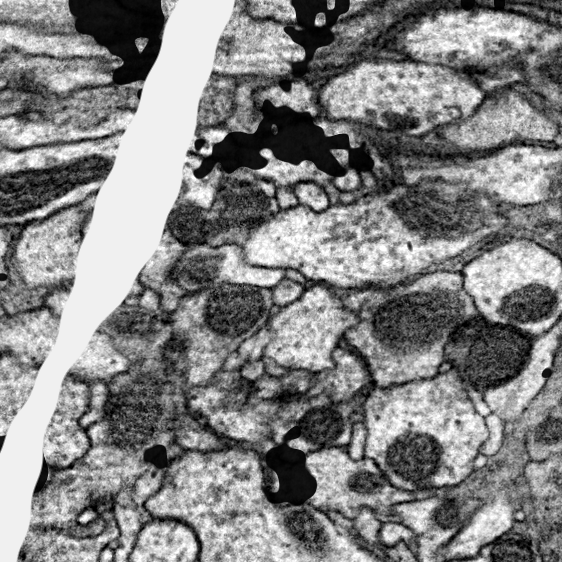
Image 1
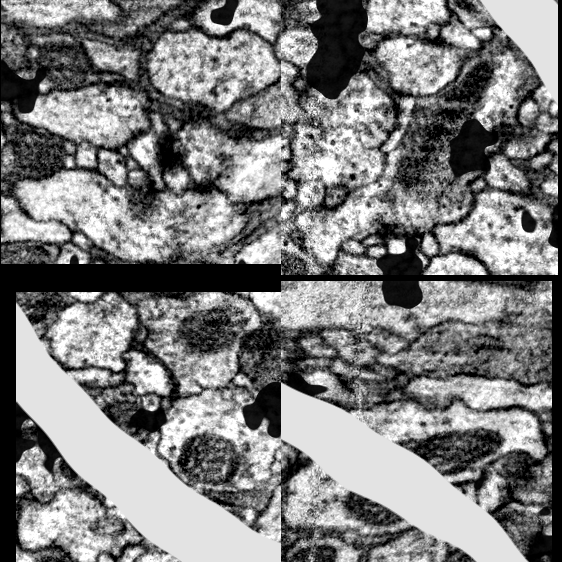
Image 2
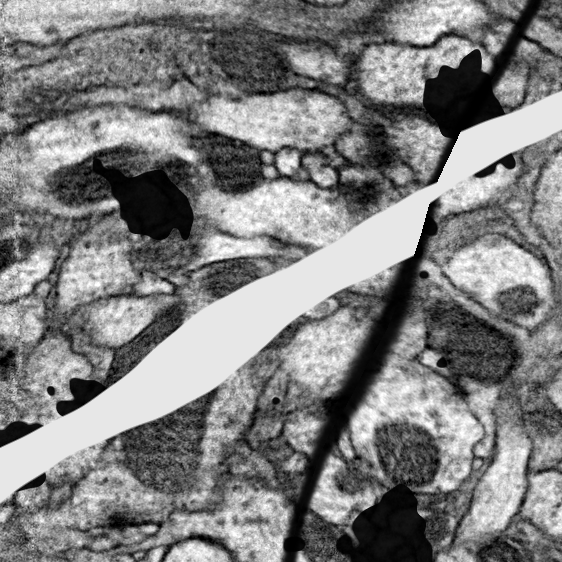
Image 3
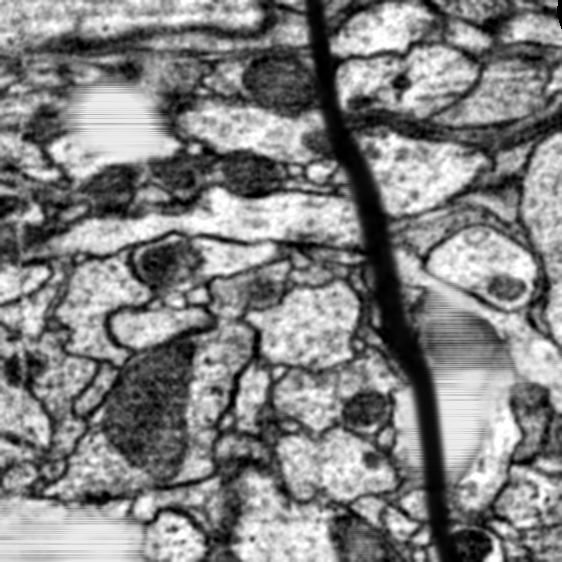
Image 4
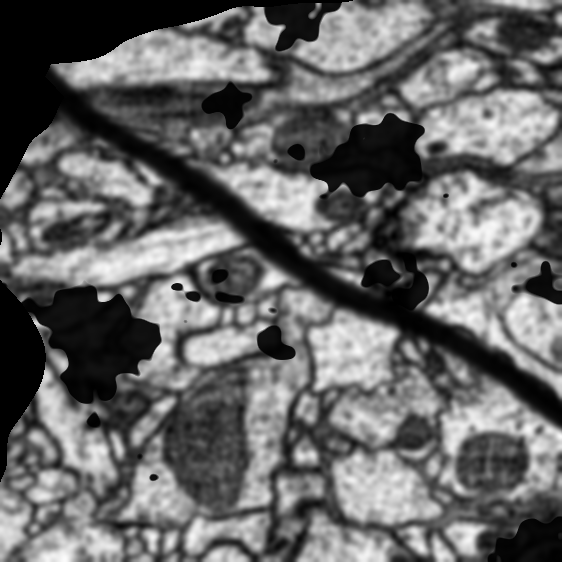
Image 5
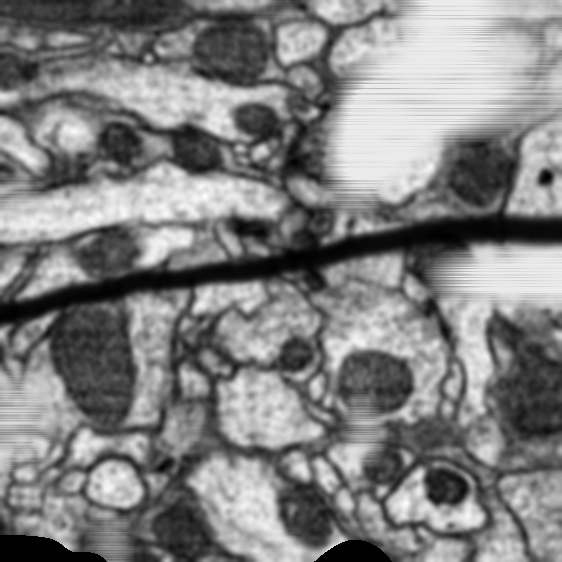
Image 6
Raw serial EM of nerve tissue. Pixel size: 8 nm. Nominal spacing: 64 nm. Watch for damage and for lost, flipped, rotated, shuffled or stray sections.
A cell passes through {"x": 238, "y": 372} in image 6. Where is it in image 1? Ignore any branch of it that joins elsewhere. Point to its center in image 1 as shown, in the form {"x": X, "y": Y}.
{"x": 328, "y": 479}

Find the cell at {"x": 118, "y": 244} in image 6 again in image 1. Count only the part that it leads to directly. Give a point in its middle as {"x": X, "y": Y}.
{"x": 201, "y": 268}

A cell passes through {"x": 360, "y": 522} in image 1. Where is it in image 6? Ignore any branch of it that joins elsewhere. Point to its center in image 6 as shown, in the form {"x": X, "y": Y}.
{"x": 296, "y": 465}

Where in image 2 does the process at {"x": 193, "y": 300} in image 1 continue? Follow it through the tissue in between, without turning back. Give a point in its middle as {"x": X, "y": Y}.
{"x": 426, "y": 182}

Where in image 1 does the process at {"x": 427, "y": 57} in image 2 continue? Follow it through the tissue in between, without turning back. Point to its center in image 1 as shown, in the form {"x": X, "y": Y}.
{"x": 38, "y": 338}

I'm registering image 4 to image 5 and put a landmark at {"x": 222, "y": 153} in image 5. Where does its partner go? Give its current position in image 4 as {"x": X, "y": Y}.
{"x": 193, "y": 84}

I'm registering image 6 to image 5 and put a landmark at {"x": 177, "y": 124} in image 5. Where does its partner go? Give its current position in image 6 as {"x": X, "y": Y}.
{"x": 101, "y": 26}

